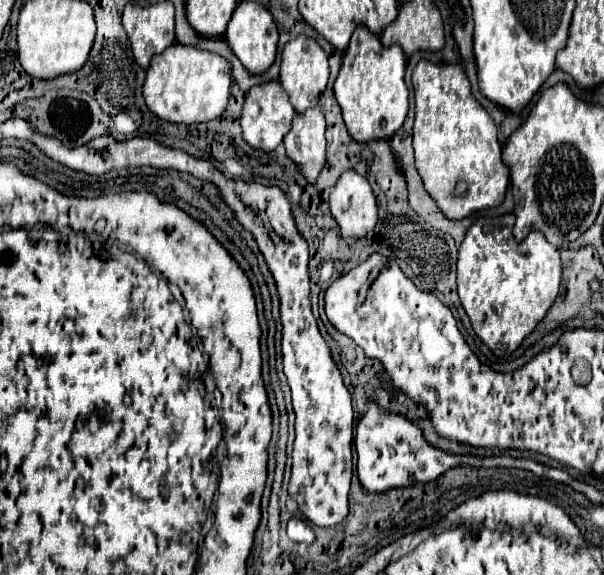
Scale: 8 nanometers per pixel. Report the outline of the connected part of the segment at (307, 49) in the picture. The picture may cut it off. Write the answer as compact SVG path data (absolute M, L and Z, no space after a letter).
M297 36L297 38L293 38L293 40L289 40L285 44L283 54L281 54L281 76L279 76L279 82L287 90L295 112L303 112L303 110L307 110L311 106L317 106L319 96L325 92L327 78L329 78L327 54L313 38Z

